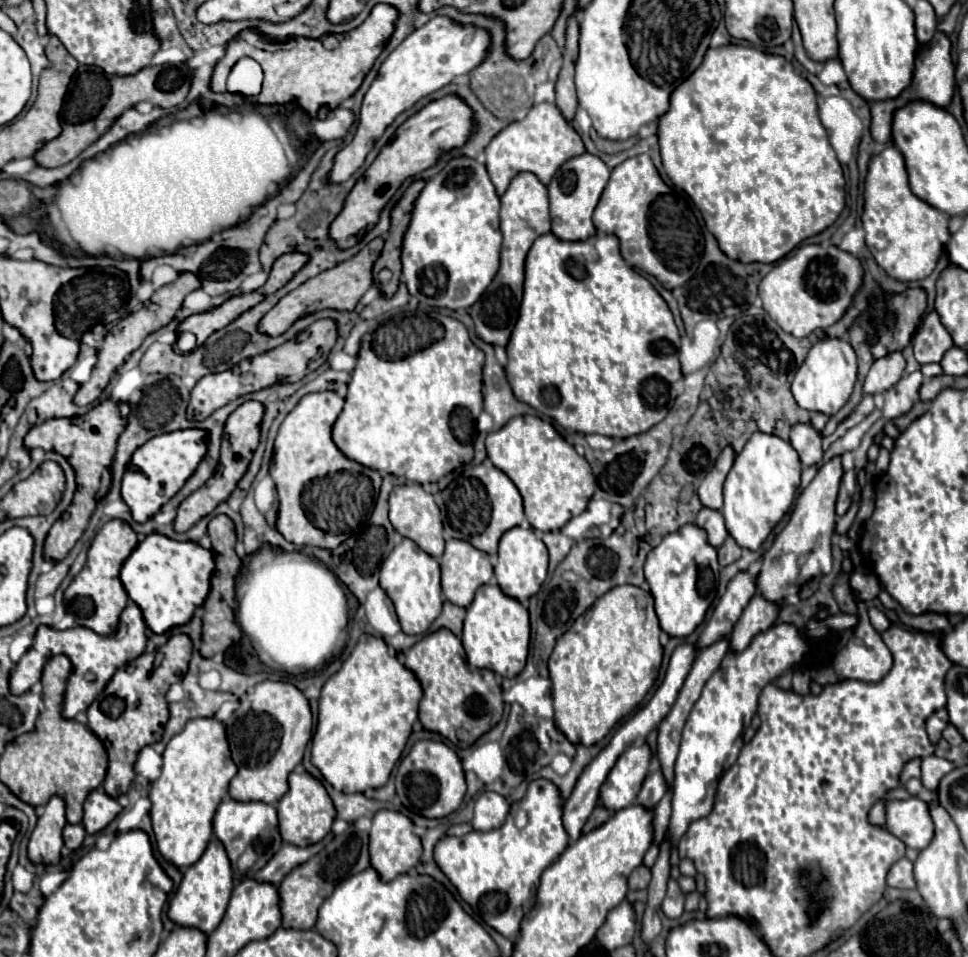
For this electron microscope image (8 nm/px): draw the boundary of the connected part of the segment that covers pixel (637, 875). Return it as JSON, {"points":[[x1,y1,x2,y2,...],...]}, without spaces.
{"points":[[641,865,641,867,637,867,637,869,633,871,633,875,629,875,629,889,631,889,631,891,647,889,649,881,651,881,651,869,645,867,645,865]]}

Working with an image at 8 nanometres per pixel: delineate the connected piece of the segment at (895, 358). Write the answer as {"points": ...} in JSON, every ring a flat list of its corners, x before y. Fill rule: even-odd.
{"points":[[893,351,881,359,877,359,871,369,869,375,865,377,863,383,863,391,865,393,883,393,889,387,893,387,893,383,897,383,897,379,901,379,905,369,905,359,901,355,901,351]]}

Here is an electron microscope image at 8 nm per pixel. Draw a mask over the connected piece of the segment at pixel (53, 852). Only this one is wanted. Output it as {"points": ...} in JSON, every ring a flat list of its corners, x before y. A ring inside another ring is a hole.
{"points":[[51,797,45,805,45,813,39,817,35,831,29,839,29,859,35,865,57,865,63,849,63,827,66,806,61,797]]}

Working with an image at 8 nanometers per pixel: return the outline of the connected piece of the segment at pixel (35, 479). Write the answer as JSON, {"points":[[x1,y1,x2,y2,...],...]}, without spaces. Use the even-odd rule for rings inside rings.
{"points":[[45,461,31,477,19,481,7,497,13,497,13,517,49,515,65,491,65,475,53,461]]}

